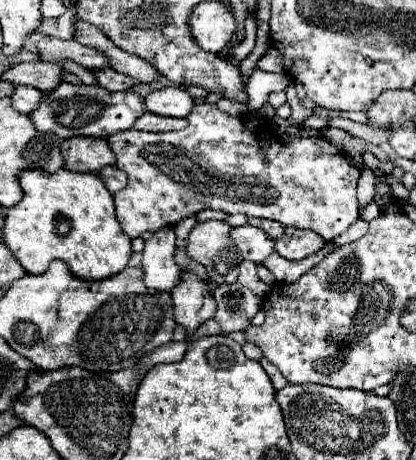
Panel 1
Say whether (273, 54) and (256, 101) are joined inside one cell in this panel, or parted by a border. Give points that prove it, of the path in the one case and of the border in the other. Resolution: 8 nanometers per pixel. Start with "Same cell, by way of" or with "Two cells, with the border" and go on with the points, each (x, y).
Two cells, with the border (257, 68), (261, 69), (261, 71), (264, 72), (280, 74), (283, 74), (284, 72)

